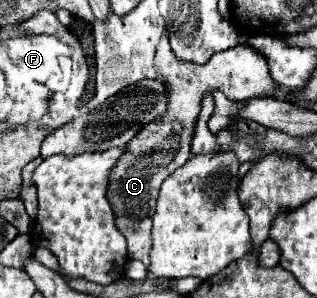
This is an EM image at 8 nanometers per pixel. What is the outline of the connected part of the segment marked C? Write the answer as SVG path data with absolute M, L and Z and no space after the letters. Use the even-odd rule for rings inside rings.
M163 36L155 54L155 66L159 68L159 80L163 80L169 88L169 108L165 116L145 124L133 140L125 146L123 156L115 162L109 172L107 184L107 200L115 214L115 226L127 238L129 256L135 260L143 260L149 264L151 252L151 224L155 214L155 200L159 196L159 188L163 180L173 174L179 166L183 166L191 154L191 136L193 126L197 122L201 110L201 98L211 94L213 88L221 90L231 100L249 100L261 96L273 96L279 84L271 78L267 58L255 52L247 44L239 44L235 48L217 52L205 64L189 64L179 60L169 46L169 40ZM175 102L175 104L173 104ZM129 220L129 222L127 222ZM141 220L141 222L133 222Z

